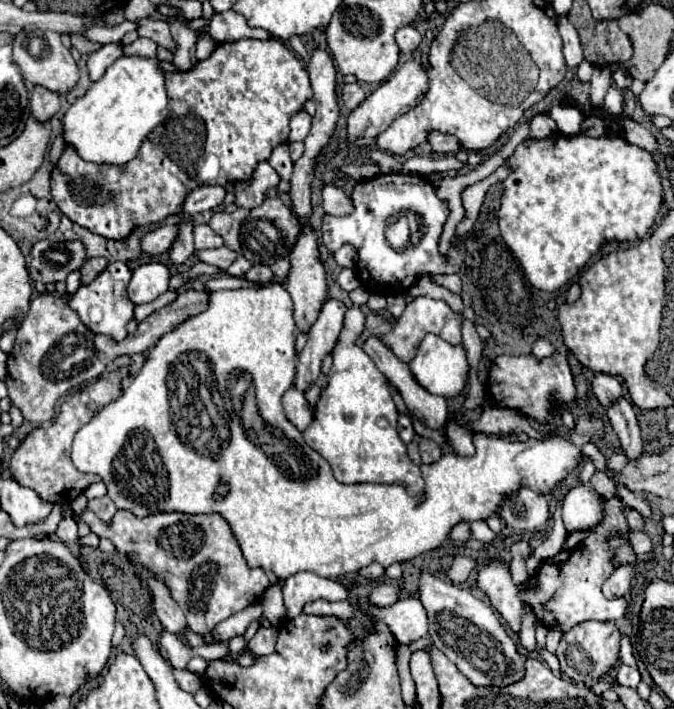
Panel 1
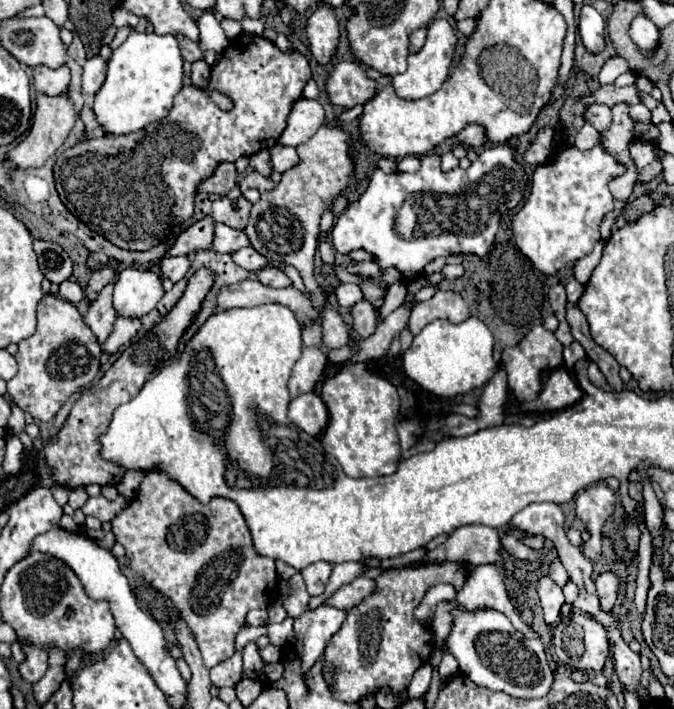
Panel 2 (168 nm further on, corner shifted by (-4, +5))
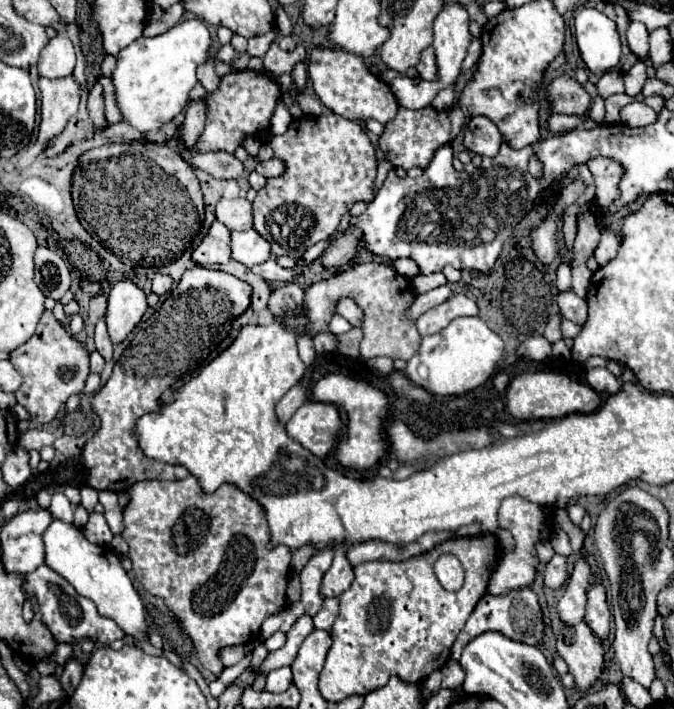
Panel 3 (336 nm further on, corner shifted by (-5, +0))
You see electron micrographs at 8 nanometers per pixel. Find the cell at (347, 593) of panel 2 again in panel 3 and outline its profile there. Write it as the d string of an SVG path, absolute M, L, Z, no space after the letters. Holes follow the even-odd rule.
M338 597L324 599L322 609L314 617L314 627L322 629L322 631L330 631L332 625L334 625L334 621L336 621L336 617L338 617Z

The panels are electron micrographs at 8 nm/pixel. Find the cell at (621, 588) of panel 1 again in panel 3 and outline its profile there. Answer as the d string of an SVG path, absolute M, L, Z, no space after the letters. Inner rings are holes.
M594 585L588 589L588 605L586 605L586 617L584 623L590 627L590 631L598 639L608 639L610 635L610 609L606 603L606 591L602 585Z

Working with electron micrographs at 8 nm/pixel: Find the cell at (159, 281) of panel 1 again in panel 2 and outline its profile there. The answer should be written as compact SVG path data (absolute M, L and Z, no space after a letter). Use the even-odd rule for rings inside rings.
M125 268L115 282L113 304L119 316L145 316L163 298L161 276L151 270Z

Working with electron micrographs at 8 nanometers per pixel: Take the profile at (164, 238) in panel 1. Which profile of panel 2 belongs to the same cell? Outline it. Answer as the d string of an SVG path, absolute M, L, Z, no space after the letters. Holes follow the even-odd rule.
M205 216L203 220L195 222L193 226L189 226L187 230L183 230L173 246L169 248L169 256L179 256L179 254L191 254L191 252L197 252L201 248L209 248L211 242L213 242L213 218L211 216Z

